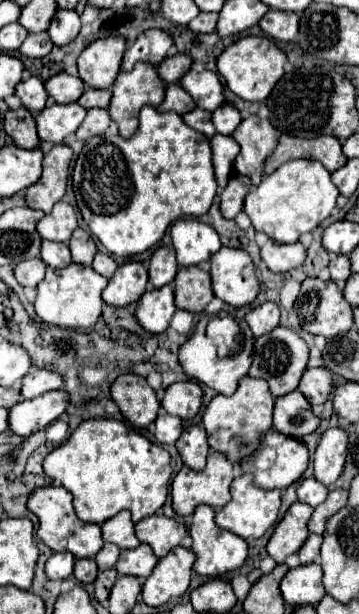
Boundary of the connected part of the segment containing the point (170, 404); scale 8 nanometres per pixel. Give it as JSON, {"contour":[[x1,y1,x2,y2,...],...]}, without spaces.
{"contour":[[196,381,172,383,166,389,166,395,162,399,162,407,170,415,176,415,176,417,182,417,182,419,192,419,202,407,200,385]]}

